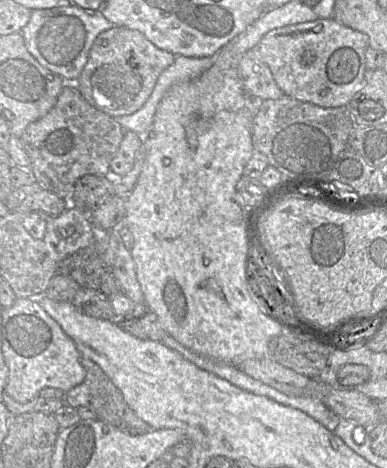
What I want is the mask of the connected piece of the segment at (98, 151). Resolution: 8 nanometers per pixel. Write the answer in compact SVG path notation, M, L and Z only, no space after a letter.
M66 84L54 107L44 117L29 124L20 139L31 159L34 182L68 200L79 178L85 175L110 175L110 164L117 154L123 135L124 130L112 117L91 106L74 84Z

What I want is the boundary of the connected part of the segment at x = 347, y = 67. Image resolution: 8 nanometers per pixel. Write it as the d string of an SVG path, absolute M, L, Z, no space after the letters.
M333 18L292 24L266 33L251 49L270 69L271 74L284 95L323 108L346 106L363 87L365 50L369 47L366 34L353 30Z

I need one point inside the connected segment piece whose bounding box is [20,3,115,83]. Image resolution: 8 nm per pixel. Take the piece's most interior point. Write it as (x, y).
(60, 39)

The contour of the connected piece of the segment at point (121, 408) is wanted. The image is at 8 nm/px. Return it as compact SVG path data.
M82 356L80 362L86 371L86 376L81 384L65 392L68 406L73 408L87 407L96 414L98 420L115 426L129 435L142 435L153 430L128 406L121 391L95 362Z

